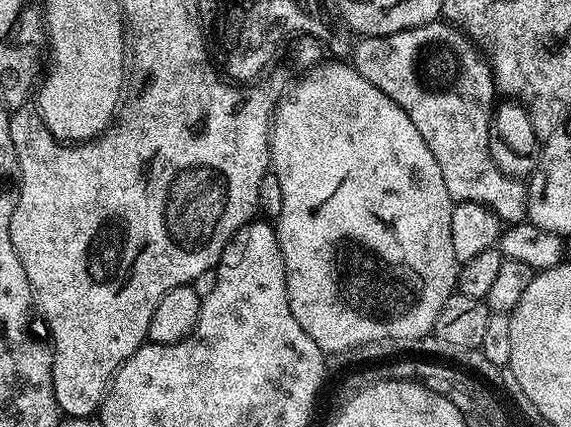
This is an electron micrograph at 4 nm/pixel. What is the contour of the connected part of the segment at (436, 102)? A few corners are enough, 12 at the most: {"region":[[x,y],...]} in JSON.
{"region":[[444,22],[355,41],[350,63],[406,110],[453,201],[526,216],[488,149],[494,85]]}

